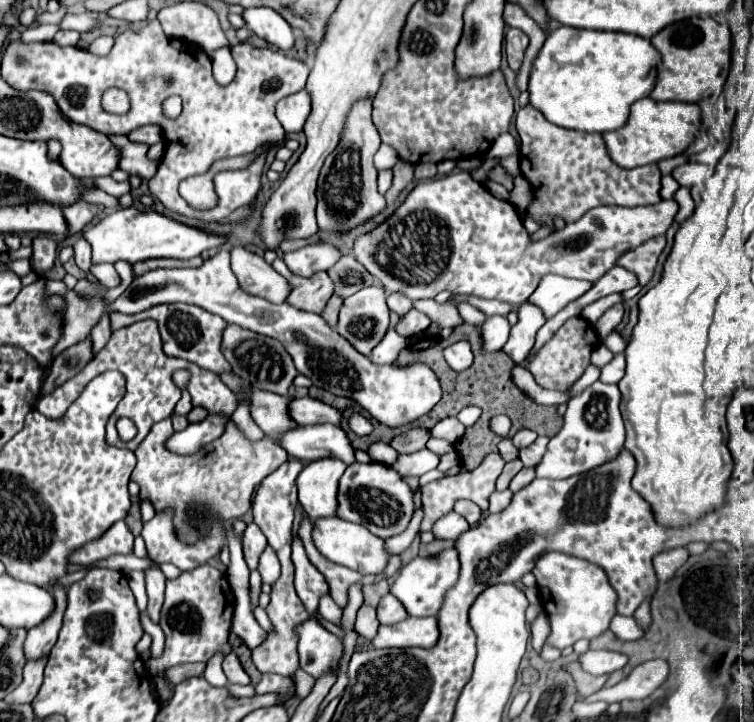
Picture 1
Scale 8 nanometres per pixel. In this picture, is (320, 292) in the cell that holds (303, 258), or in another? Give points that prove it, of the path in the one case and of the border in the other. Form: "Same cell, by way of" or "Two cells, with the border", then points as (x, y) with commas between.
Two cells, with the border (281, 256), (293, 274), (311, 277), (317, 273), (322, 273)

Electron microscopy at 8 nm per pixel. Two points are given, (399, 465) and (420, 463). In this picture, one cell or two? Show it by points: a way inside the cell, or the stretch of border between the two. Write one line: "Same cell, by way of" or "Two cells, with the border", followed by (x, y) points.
Same cell, by way of (410, 463)

